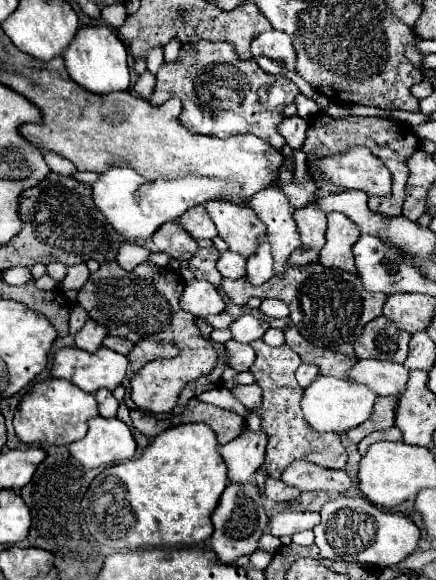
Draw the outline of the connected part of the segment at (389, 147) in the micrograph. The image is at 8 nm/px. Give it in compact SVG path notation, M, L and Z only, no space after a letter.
M316 113L314 117L310 117L306 141L302 145L302 151L308 155L306 157L308 163L312 163L314 159L338 153L338 151L346 151L352 145L368 147L392 173L392 195L390 197L370 197L370 211L380 213L384 217L400 215L402 203L404 203L404 187L406 187L406 179L408 179L406 159L420 145L412 127L404 127L404 123L394 123L394 121L382 119L382 117L354 117L354 115L350 115L350 117L334 119L326 113Z

